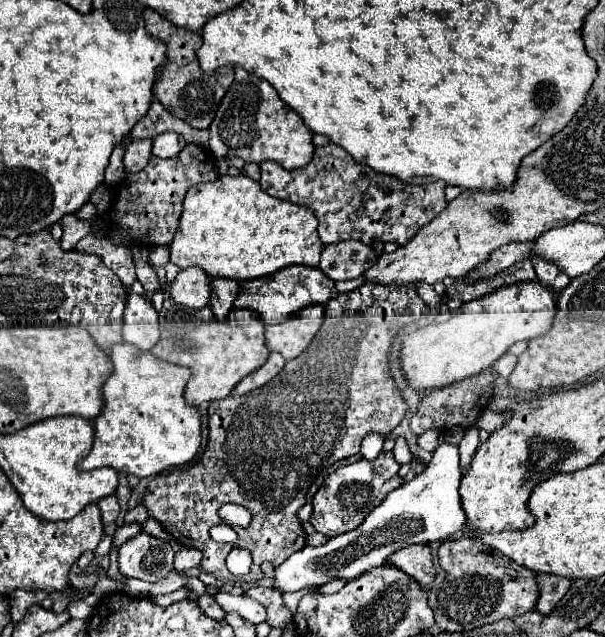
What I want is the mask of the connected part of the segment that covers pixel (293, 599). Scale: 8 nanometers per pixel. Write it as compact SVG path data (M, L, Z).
M310 586L308 588L304 588L304 590L293 592L293 593L284 593L283 600L285 602L286 607L290 610L292 615L294 616L297 612L298 604L302 598L302 596L314 592L317 590L319 586Z

